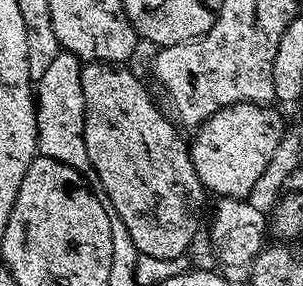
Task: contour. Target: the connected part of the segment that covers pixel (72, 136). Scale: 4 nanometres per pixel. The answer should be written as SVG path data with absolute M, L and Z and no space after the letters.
M60 52L50 62L45 76L37 80L35 95L35 115L37 116L37 136L39 137L38 153L52 157L61 164L69 165L80 174L92 173L89 164L89 152L85 152L83 139L83 117L85 116L85 92L81 92L81 72L84 63L77 56Z

